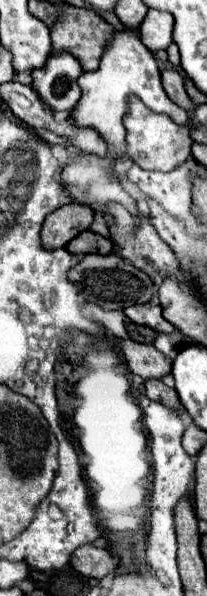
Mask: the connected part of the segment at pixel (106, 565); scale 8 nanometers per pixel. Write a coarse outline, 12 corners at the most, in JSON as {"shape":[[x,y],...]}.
{"shape":[[85,544],[73,552],[71,566],[101,580],[119,566],[107,548]]}

